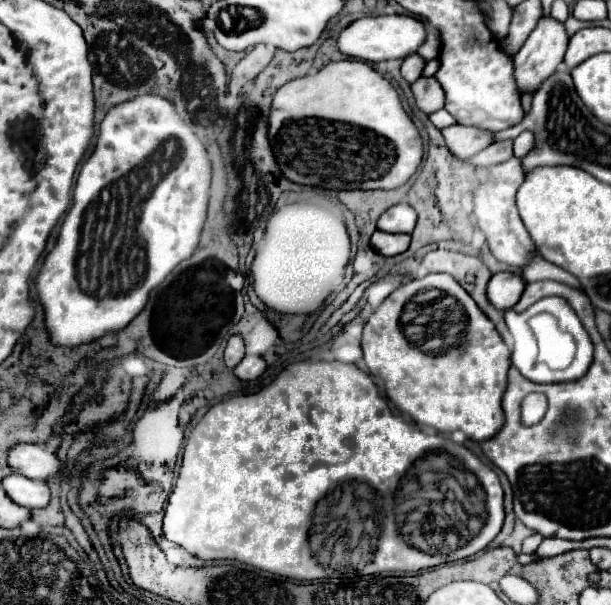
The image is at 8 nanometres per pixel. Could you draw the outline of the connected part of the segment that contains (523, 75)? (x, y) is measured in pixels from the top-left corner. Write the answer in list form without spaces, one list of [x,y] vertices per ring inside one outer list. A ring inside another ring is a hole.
[[[550,16],[542,18],[538,22],[538,26],[534,28],[534,32],[524,42],[524,46],[512,58],[514,60],[514,82],[516,82],[516,90],[520,96],[522,94],[534,94],[540,88],[540,84],[556,72],[558,64],[564,58],[566,46],[568,46],[568,34],[564,30],[564,24],[552,20]]]

